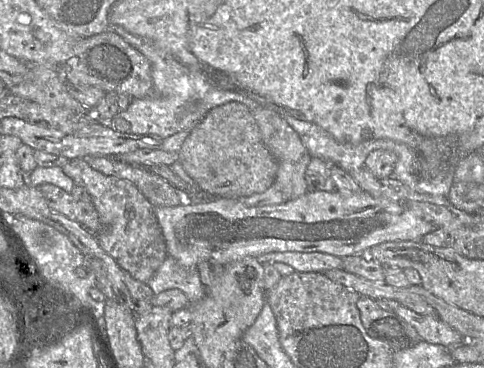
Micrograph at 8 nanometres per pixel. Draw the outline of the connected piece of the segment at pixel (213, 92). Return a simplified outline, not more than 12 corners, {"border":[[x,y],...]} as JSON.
{"border":[[109,29],[151,63],[153,93],[119,117],[179,152],[215,107],[258,101],[215,86],[150,39]]}

